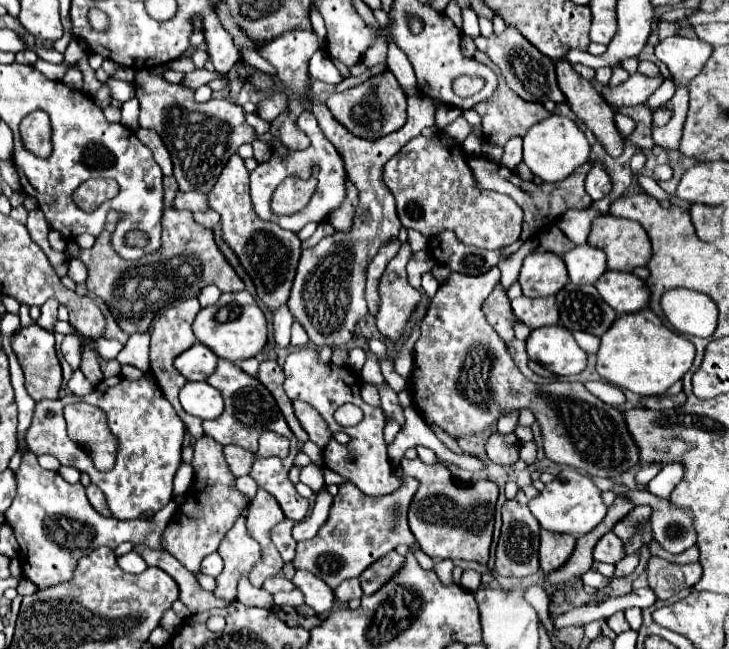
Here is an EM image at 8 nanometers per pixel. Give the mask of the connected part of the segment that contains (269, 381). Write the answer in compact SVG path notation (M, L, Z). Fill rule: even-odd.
M261 361L261 367L259 367L259 373L257 373L257 379L271 391L271 395L275 397L287 425L291 427L293 435L297 437L299 443L305 443L307 441L307 433L303 431L301 423L297 421L297 417L293 415L293 407L291 407L291 399L285 395L283 391L283 381L285 381L285 373L283 369L277 365L277 361Z

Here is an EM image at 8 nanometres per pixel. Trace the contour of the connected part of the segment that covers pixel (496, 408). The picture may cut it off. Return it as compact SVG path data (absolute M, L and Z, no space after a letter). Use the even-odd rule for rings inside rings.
M495 267L489 273L483 273L477 277L453 273L449 277L449 281L439 287L437 295L433 297L433 301L429 305L425 319L421 321L421 337L415 343L415 365L411 371L411 381L413 381L411 397L413 397L415 407L421 411L421 415L431 419L439 427L443 427L455 439L461 435L471 435L471 433L483 431L493 421L497 421L501 417L501 413L505 413L505 411L529 407L541 425L545 453L551 461L565 463L569 467L583 469L589 475L609 477L609 479L619 477L621 473L635 467L639 463L639 447L635 445L635 441L627 429L623 411L597 399L591 391L587 391L587 387L583 383L555 381L549 385L535 387L535 383L529 381L517 369L513 357L507 351L505 341L493 331L493 327L487 323L487 319L481 311L483 301L495 289L499 279L501 279L501 271L499 271L499 267Z

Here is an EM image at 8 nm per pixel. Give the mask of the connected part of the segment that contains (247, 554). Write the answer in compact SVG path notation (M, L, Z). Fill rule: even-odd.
M247 507L217 549L225 561L225 569L217 577L215 589L215 595L221 599L235 599L239 577L249 575L249 571L261 561L261 545L247 533L245 513Z

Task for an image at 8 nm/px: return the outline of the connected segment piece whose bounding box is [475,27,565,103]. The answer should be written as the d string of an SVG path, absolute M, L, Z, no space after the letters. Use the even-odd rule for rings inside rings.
M507 27L503 35L493 35L489 39L477 37L475 45L479 51L485 51L489 59L501 69L501 75L505 77L507 85L521 99L533 103L545 103L549 99L553 99L555 103L565 103L565 97L555 81L555 67L553 67L555 63L549 57L545 57L541 51L537 51L531 43L527 43L527 39L523 39L523 35L515 27Z

